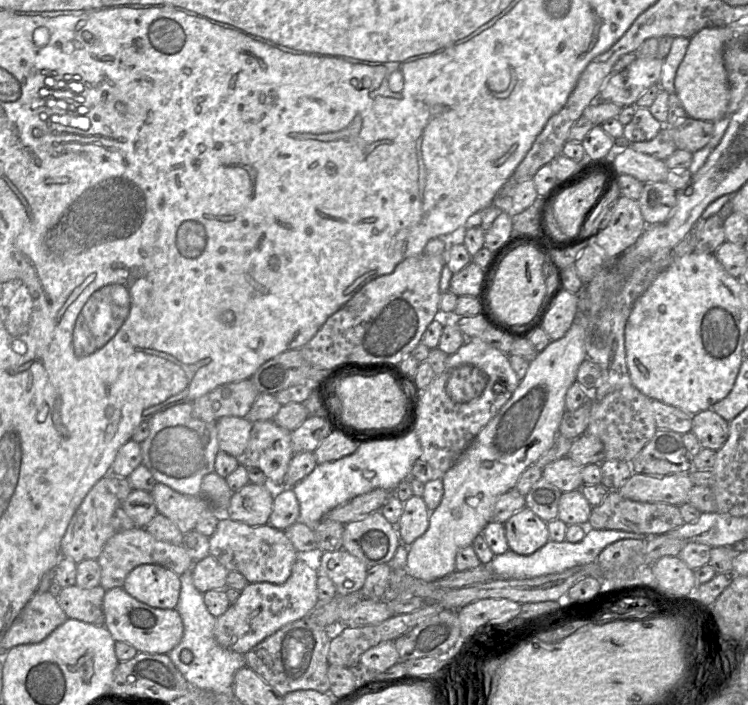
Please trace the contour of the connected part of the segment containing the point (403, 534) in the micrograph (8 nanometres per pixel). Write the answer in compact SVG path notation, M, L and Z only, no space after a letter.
M413 495L405 503L403 513L395 526L401 543L411 545L429 527L430 511L423 497Z

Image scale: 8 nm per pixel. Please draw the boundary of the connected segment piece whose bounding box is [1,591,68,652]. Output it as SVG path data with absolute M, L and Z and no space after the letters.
M49 591L36 592L3 636L1 650L6 652L18 645L40 643L67 619L58 597Z

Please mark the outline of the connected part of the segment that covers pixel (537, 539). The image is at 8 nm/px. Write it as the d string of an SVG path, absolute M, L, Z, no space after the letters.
M527 507L513 514L504 528L509 550L518 555L531 555L549 541L547 522Z

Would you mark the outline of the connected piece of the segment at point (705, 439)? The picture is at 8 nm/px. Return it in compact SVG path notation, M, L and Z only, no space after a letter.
M707 409L693 416L691 432L699 440L702 448L718 451L729 435L729 422Z

